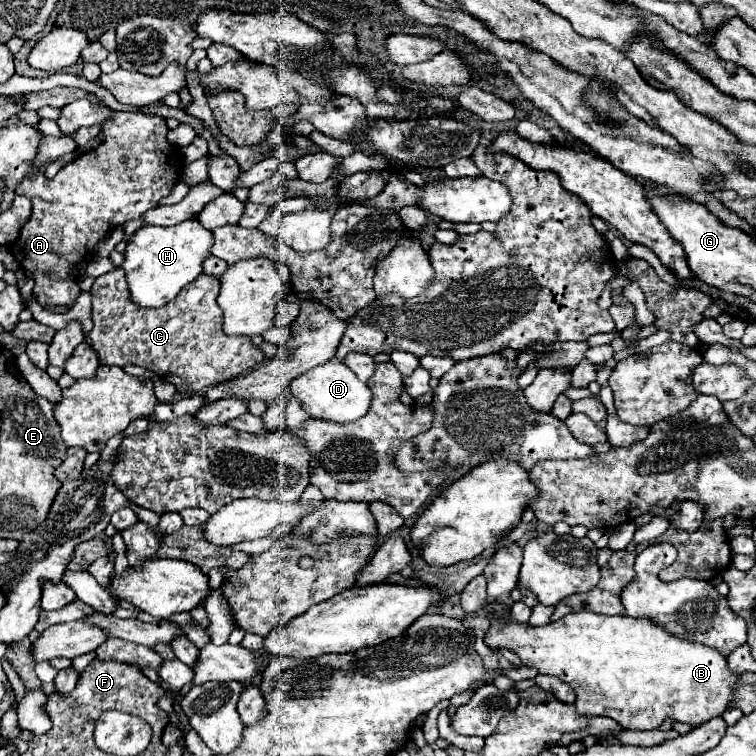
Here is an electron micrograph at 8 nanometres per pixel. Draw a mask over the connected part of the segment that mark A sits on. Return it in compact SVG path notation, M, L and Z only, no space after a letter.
M112 111L102 123L102 143L76 157L74 163L58 171L54 179L46 179L42 167L74 151L77 144L70 137L57 138L42 133L32 169L16 189L16 195L24 195L32 201L32 215L22 227L18 241L10 245L22 269L34 277L34 297L38 303L74 305L80 293L72 277L74 265L84 261L110 229L142 217L172 191L182 159L180 151L168 143L166 133L168 129L162 117Z

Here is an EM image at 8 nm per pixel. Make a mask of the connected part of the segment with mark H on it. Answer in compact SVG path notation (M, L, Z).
M196 219L182 221L174 227L140 227L124 249L122 269L130 291L128 299L144 309L164 307L180 293L182 287L186 287L198 277L198 273L202 273L202 259L210 255L210 245L212 233L202 229Z

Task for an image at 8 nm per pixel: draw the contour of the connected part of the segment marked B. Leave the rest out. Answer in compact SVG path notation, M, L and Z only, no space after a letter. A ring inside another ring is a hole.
M494 601L488 605L490 629L484 637L490 649L508 649L516 653L526 667L534 667L544 675L554 675L568 683L576 691L574 707L582 715L604 715L618 721L624 729L658 729L664 719L680 723L702 725L712 717L720 717L734 693L736 675L728 671L726 657L714 649L706 649L698 643L688 643L672 637L660 625L646 619L630 619L624 615L598 615L592 611L568 613L566 617L532 627L528 623L516 623L502 603Z

